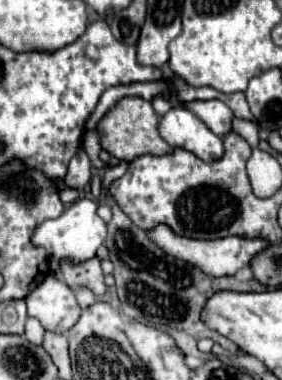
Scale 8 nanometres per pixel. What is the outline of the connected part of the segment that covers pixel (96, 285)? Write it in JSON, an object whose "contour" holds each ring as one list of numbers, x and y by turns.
{"contour":[[88,259,86,263,72,263,70,265,70,275,60,275,72,289,76,287,88,287,92,289,98,297,104,295,106,285,104,285,104,273,100,269,100,259]]}

